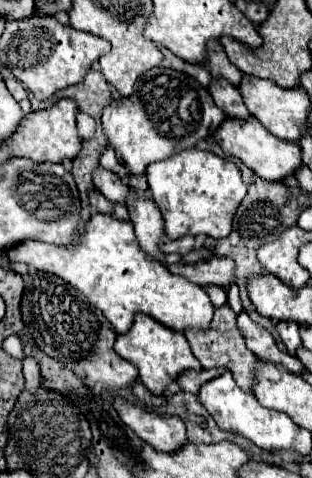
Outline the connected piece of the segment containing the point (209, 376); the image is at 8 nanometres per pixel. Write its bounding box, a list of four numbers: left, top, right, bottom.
[177,368,223,394]

